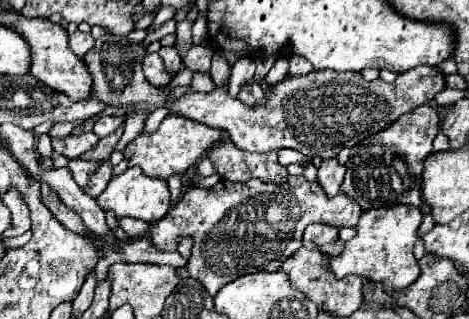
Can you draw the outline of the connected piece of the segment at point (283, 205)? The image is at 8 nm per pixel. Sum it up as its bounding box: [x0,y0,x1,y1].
[150,177,360,295]

